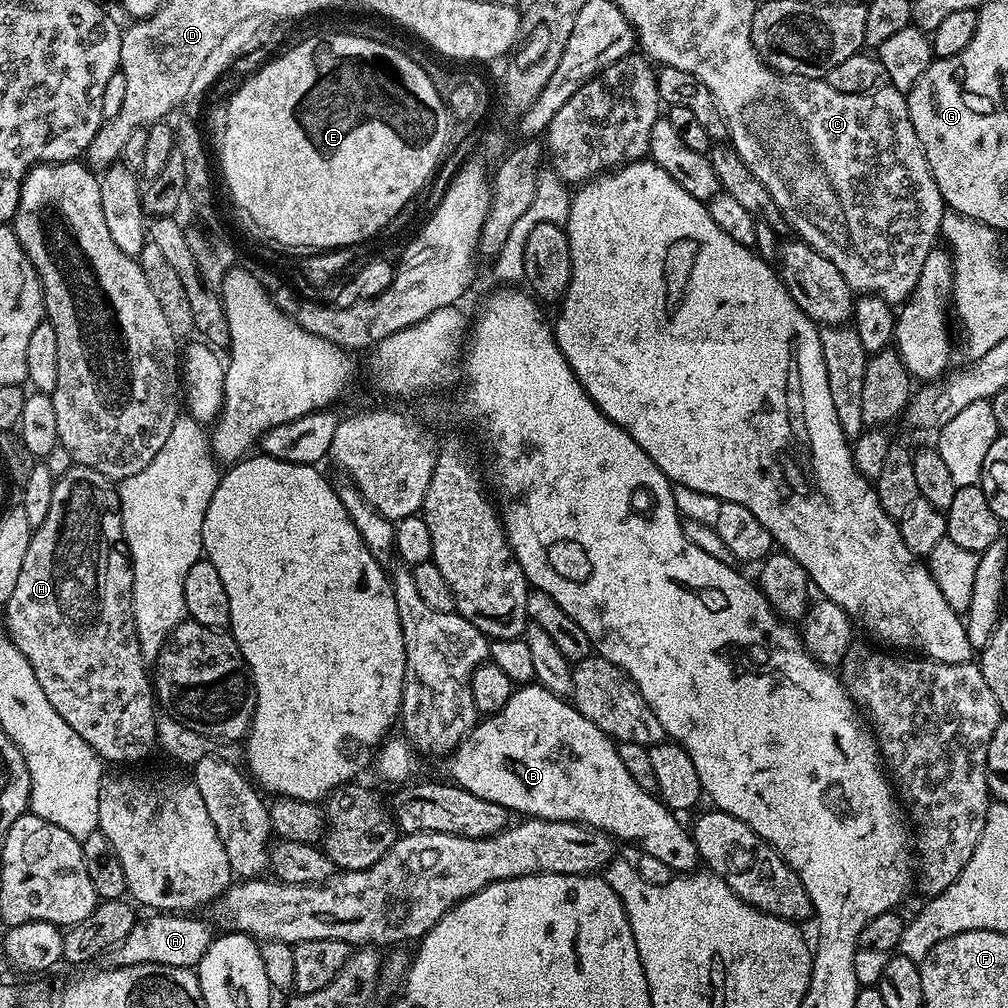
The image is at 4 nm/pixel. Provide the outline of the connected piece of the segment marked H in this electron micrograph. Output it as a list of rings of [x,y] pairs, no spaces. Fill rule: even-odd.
[[[77,464],[66,474],[55,477],[54,495],[50,498],[50,510],[46,513],[46,519],[42,526],[38,526],[33,531],[30,538],[30,546],[26,549],[26,558],[22,562],[22,571],[18,573],[18,583],[14,589],[14,594],[10,594],[7,604],[3,605],[4,624],[8,627],[7,639],[30,662],[34,670],[34,678],[38,678],[38,686],[42,686],[42,694],[50,698],[50,706],[66,718],[66,723],[73,730],[78,730],[86,743],[96,751],[96,755],[101,761],[112,763],[112,766],[136,766],[139,760],[144,760],[158,748],[156,739],[156,726],[158,723],[158,704],[154,699],[154,684],[150,679],[150,672],[146,667],[146,661],[140,643],[138,642],[138,625],[134,622],[132,613],[132,562],[125,551],[124,527],[120,517],[120,494],[117,485],[108,480],[98,470],[90,470],[86,466]]]

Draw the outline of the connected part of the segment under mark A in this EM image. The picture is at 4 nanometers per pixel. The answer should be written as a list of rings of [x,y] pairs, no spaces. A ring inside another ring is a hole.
[[[148,914],[145,920],[144,917],[137,919],[123,942],[107,953],[107,963],[117,968],[135,964],[161,964],[195,969],[202,954],[206,954],[212,944],[214,928],[207,919],[191,920],[192,918],[188,914]]]

